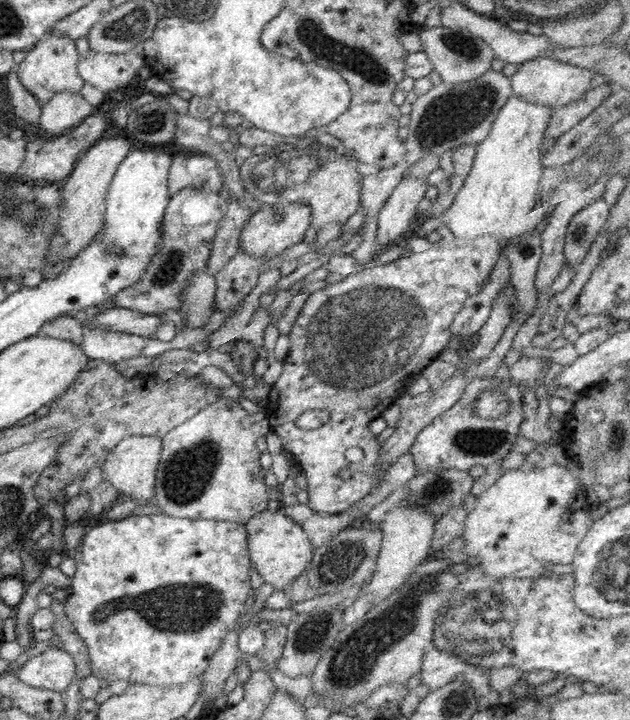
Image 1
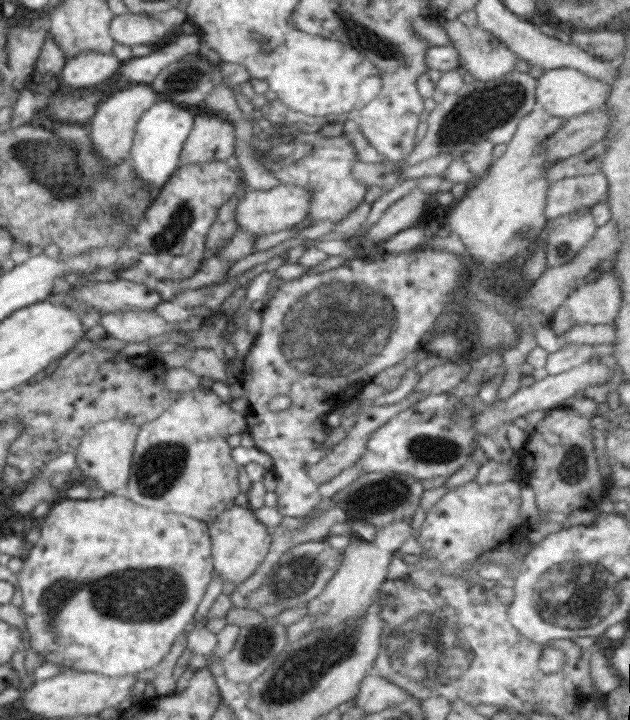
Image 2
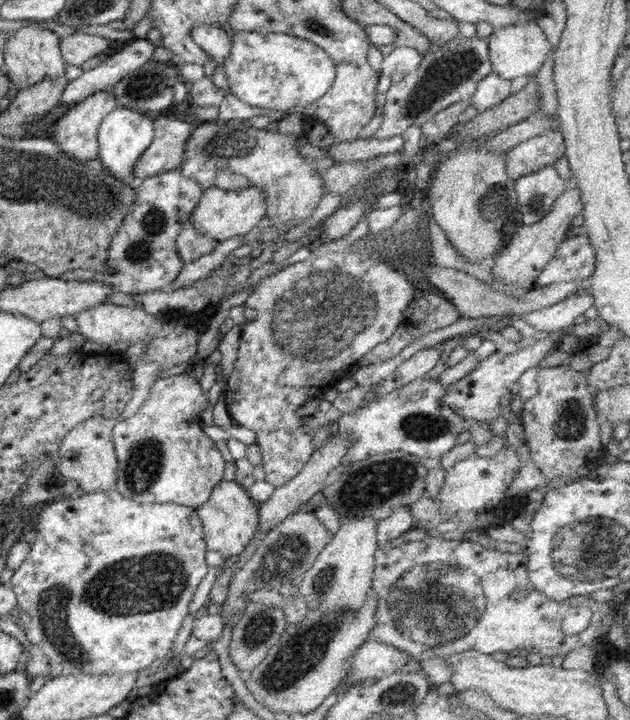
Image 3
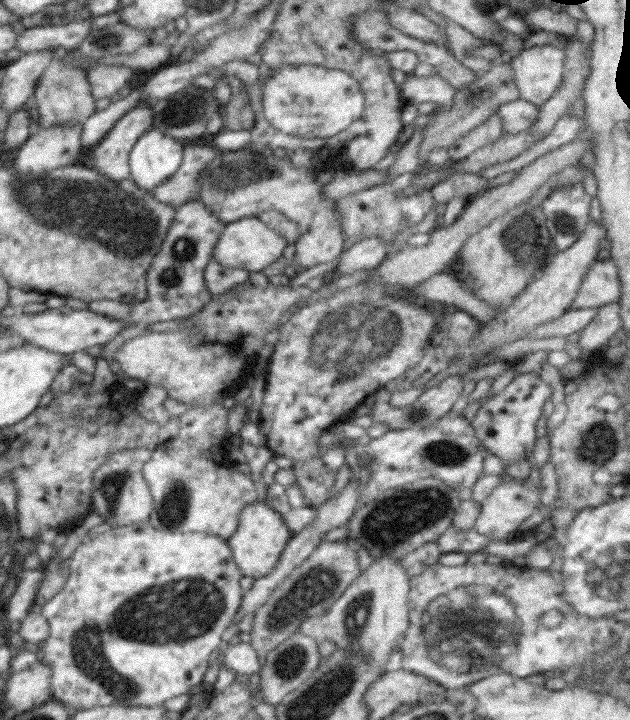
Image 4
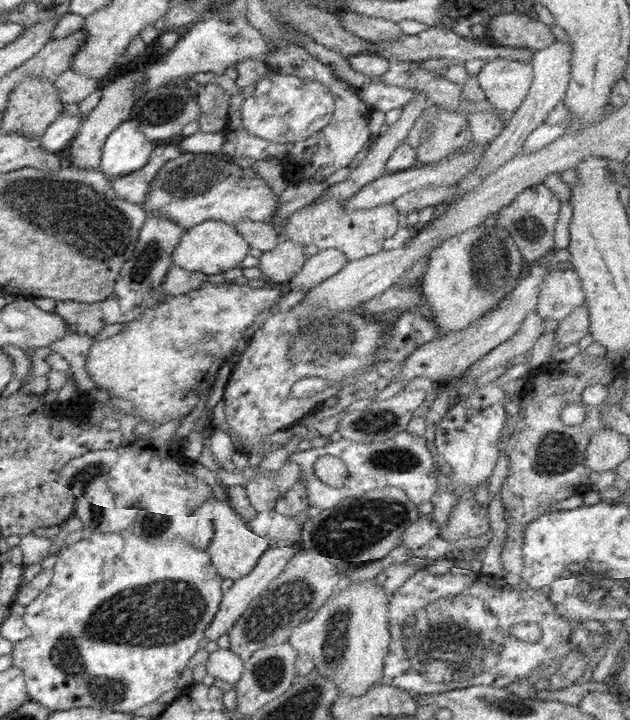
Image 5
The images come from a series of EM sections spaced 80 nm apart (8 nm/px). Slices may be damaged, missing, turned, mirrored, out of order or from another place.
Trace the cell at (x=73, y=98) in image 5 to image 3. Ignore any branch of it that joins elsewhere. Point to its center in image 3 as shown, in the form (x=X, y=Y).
(x=76, y=49)

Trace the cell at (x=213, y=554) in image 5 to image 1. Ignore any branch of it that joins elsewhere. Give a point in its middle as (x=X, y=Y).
(x=281, y=550)

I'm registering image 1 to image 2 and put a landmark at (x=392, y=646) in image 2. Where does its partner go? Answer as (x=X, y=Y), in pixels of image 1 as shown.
(x=441, y=625)

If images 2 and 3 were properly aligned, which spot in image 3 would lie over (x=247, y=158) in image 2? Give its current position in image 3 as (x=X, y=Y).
(x=211, y=157)

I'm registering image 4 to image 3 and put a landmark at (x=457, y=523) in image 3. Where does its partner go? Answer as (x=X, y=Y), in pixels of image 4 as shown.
(x=490, y=548)

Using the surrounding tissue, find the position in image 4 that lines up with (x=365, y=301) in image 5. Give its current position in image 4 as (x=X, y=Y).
(x=399, y=296)

